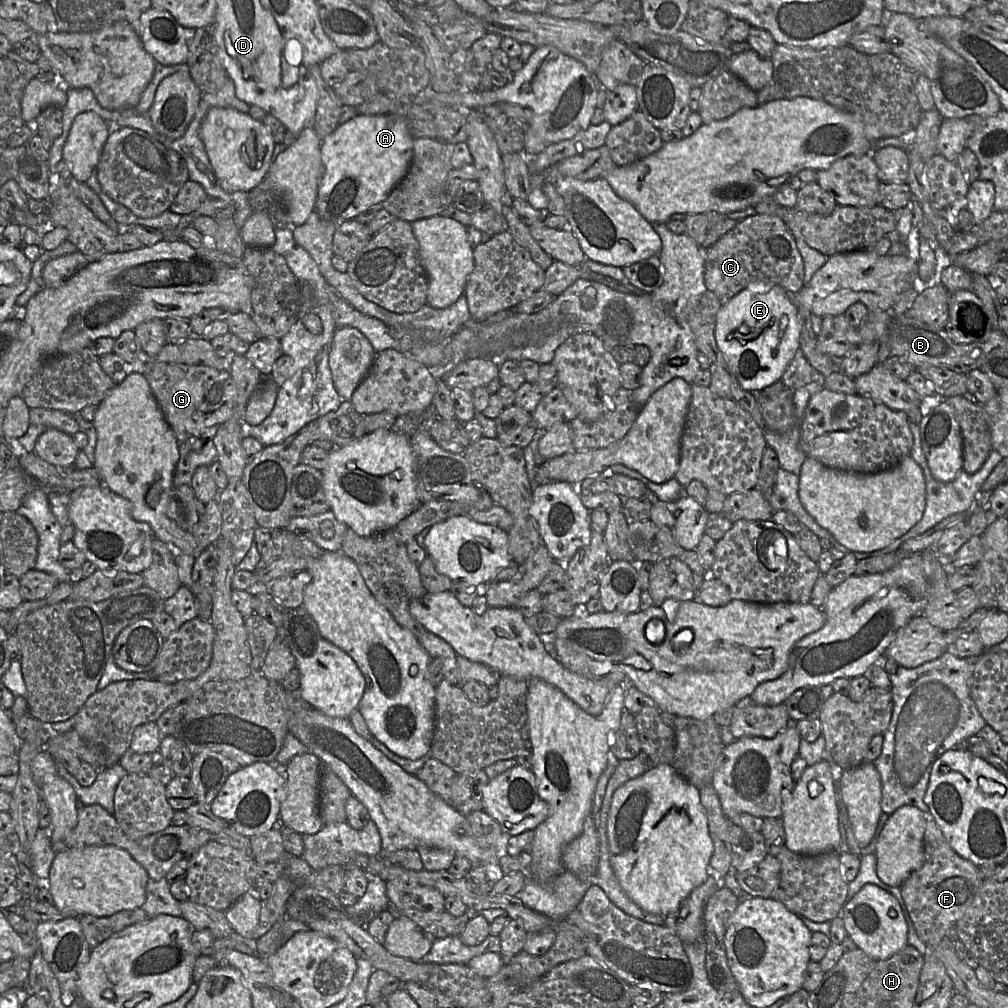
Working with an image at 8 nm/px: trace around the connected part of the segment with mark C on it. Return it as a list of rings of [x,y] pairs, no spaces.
[[[756,214],[746,217],[704,251],[704,282],[707,290],[713,292],[722,305],[749,284],[758,281],[780,286],[794,295],[804,286],[803,278],[804,264],[796,240],[785,222],[775,215]]]

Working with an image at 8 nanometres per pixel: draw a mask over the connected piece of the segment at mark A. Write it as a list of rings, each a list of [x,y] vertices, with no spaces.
[[[358,114],[339,125],[321,141],[324,172],[318,187],[315,212],[322,219],[339,225],[345,220],[355,219],[370,206],[382,203],[406,175],[413,158],[413,143],[414,137],[407,122],[394,115]]]

